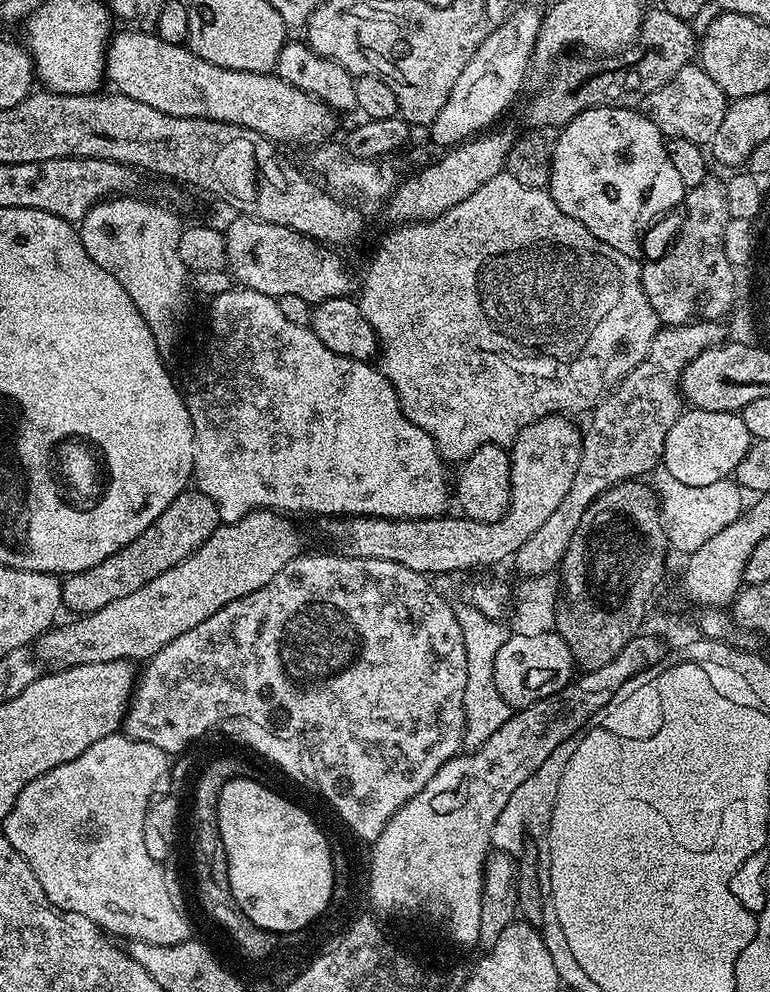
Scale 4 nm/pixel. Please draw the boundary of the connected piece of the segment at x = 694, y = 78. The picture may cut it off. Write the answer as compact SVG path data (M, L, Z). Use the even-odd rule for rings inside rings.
M699 65L683 67L675 78L644 100L642 111L648 120L658 126L661 133L672 139L686 138L699 145L711 143L725 117L728 97L721 87Z

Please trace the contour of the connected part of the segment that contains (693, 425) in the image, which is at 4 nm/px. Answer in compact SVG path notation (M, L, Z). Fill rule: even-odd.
M692 408L680 413L678 422L666 436L662 464L686 486L710 486L710 482L729 479L753 443L754 437L746 428L743 415Z

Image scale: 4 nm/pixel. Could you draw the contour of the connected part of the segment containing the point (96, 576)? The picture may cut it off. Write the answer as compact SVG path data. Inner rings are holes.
M199 490L178 493L174 502L170 502L170 506L166 506L166 510L162 510L162 514L158 514L134 542L126 542L126 546L114 550L110 558L102 558L102 562L86 570L65 575L60 586L63 607L67 611L69 608L72 614L87 614L134 594L134 590L146 586L146 582L154 582L158 574L166 574L170 566L178 566L178 562L190 558L190 554L194 554L194 550L198 550L221 523L220 508L206 498L206 494Z

